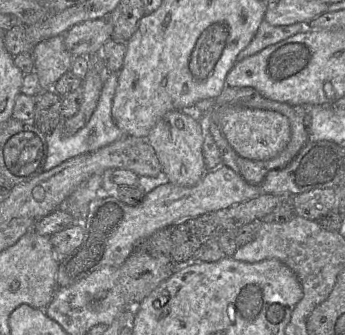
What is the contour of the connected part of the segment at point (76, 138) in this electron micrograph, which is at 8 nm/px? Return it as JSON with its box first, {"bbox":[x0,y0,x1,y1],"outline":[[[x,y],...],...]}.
{"bbox":[43,70,125,172],"outline":[[[105,70],[105,82],[98,105],[89,121],[73,135],[63,134],[61,123],[51,133],[46,134],[48,154],[43,167],[44,172],[59,166],[75,156],[98,150],[99,148],[107,146],[125,136],[124,132],[115,124],[111,114],[117,83],[118,74],[107,73]]]}

